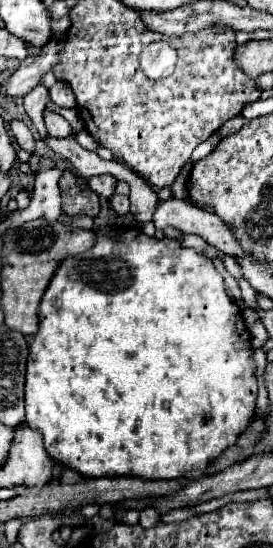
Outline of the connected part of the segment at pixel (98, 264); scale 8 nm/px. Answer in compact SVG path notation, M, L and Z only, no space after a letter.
M126 228L124 238L96 234L96 242L90 250L68 256L58 264L38 306L38 318L38 332L32 338L26 362L26 422L42 432L44 448L56 462L80 472L86 478L138 476L146 480L168 480L182 476L204 476L206 464L214 460L226 446L232 446L254 416L256 378L250 332L244 326L238 306L226 294L222 276L214 262L182 246L174 238L146 236L140 228Z

